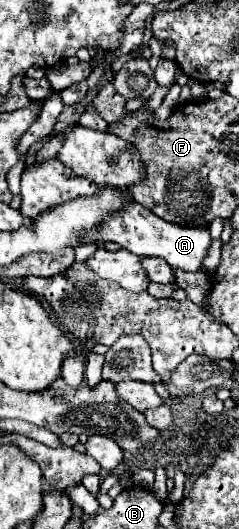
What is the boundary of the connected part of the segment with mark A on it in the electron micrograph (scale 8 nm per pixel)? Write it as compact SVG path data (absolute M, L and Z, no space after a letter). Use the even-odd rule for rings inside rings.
M140 203L126 205L120 213L114 213L108 221L104 221L104 225L100 225L100 229L92 231L88 239L98 243L114 241L138 257L162 257L170 267L178 267L190 273L202 271L202 261L206 259L212 245L208 225L174 225L156 217Z

